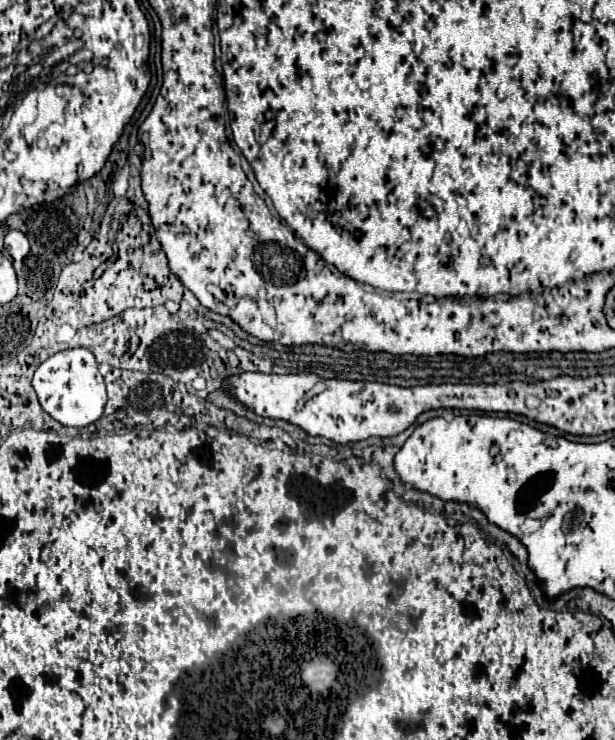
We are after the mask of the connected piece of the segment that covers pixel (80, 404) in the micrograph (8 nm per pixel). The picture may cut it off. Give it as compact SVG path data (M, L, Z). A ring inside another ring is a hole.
M65 349L41 363L33 375L33 387L41 407L65 427L85 427L103 415L107 391L97 361L89 349Z

